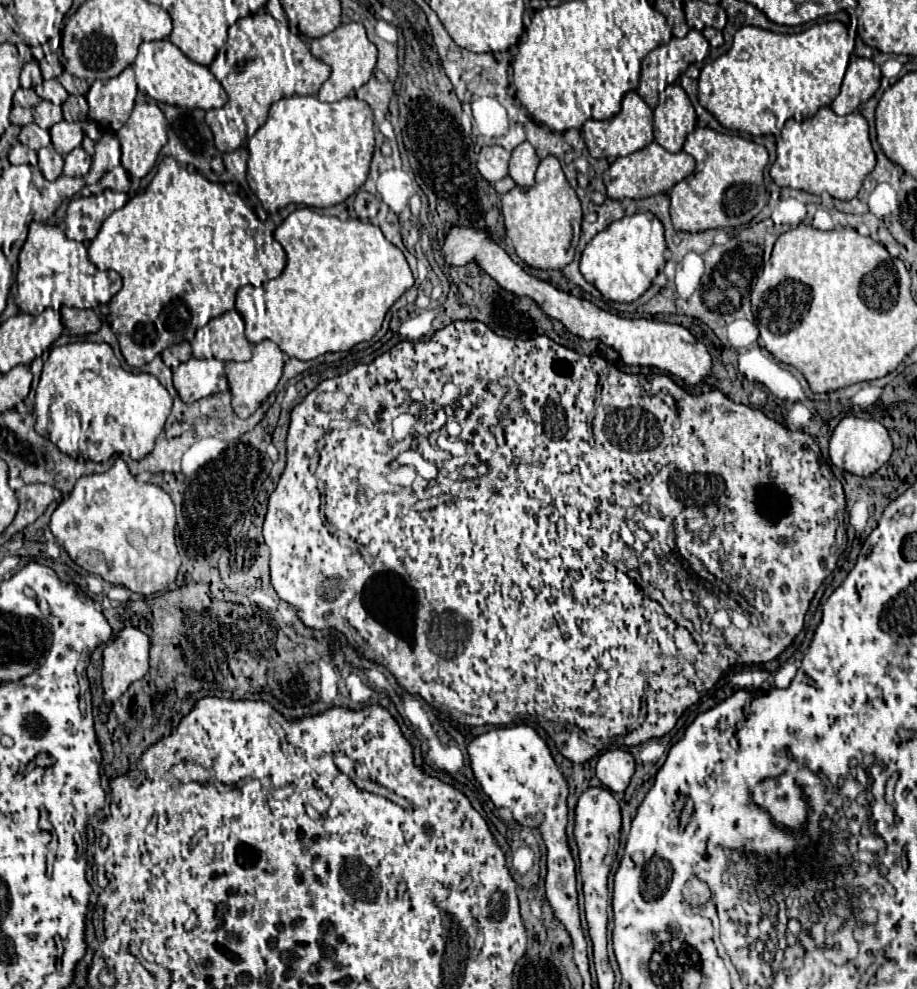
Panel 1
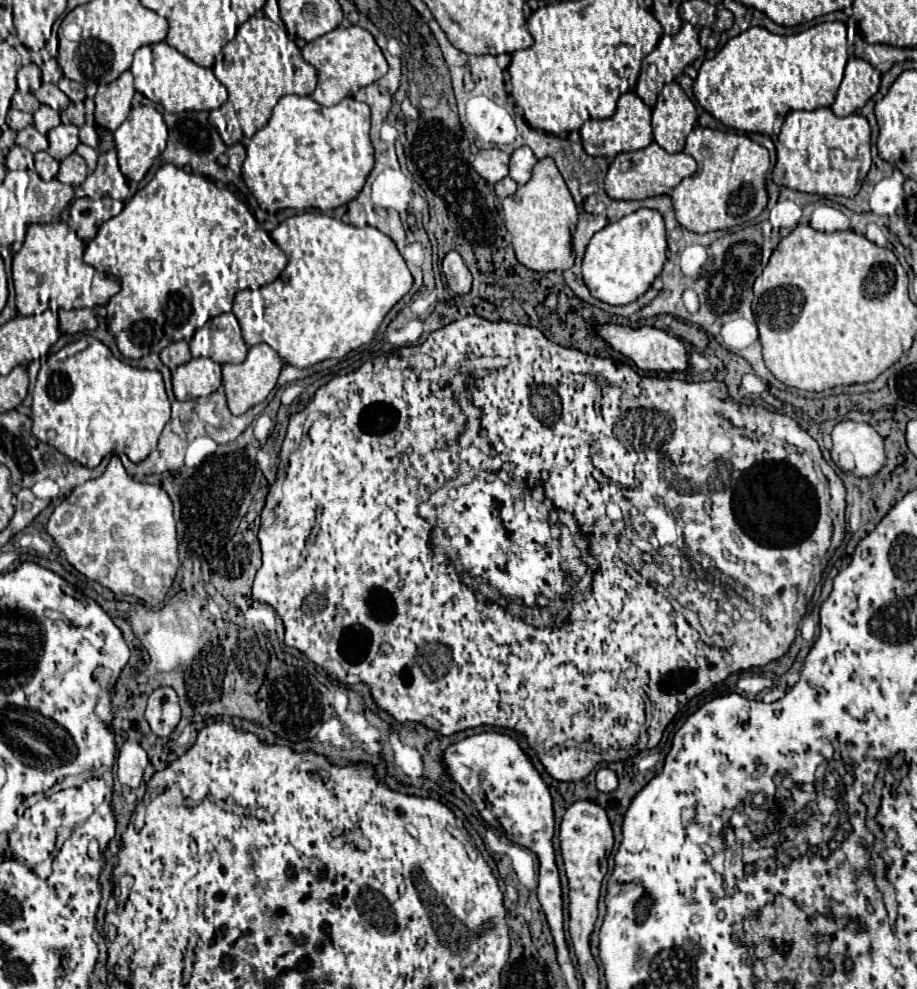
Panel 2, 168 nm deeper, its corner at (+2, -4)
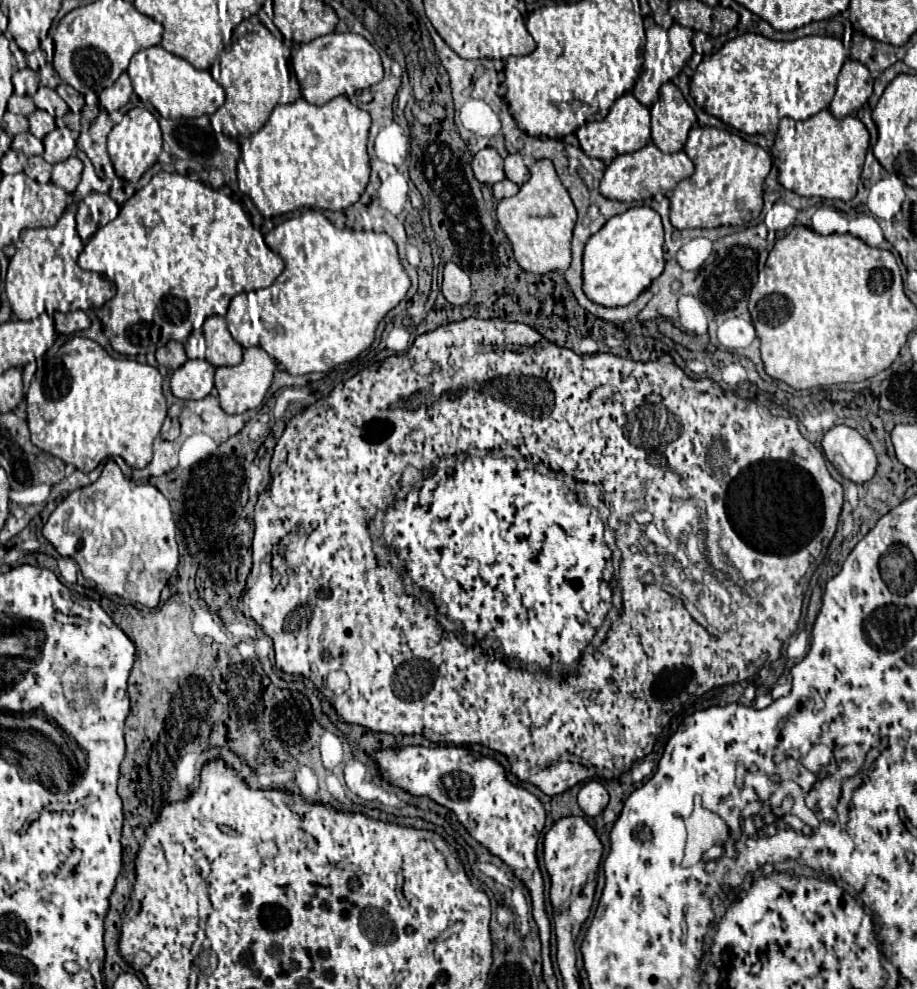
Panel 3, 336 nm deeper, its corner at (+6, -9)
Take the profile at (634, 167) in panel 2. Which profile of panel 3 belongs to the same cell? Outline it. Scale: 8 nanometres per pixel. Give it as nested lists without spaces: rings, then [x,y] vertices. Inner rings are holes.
[[[648,143],[646,147],[634,151],[634,153],[626,153],[626,155],[618,155],[604,171],[604,177],[600,181],[600,193],[608,199],[616,199],[616,201],[642,201],[648,199],[656,193],[670,193],[682,179],[690,177],[694,173],[694,163],[688,159],[688,155],[684,151],[666,155],[662,153],[654,143]]]

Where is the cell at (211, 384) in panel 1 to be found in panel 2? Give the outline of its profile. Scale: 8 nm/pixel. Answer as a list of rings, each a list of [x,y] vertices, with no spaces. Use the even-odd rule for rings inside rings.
[[[192,358],[172,374],[172,386],[178,400],[210,396],[222,384],[220,364],[210,358]]]

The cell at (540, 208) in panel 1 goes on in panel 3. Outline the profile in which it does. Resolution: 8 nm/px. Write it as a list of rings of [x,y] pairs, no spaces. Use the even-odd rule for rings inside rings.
[[[540,159],[530,169],[532,177],[514,197],[502,199],[496,207],[498,223],[504,229],[518,265],[528,273],[566,271],[570,267],[570,241],[576,225],[576,207],[560,183],[550,159]]]

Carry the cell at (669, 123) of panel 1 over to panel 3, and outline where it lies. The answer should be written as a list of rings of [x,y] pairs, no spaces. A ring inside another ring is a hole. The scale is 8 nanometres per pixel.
[[[674,83],[660,87],[660,99],[650,107],[652,113],[652,143],[662,153],[684,149],[688,131],[696,123],[696,115],[682,91]]]

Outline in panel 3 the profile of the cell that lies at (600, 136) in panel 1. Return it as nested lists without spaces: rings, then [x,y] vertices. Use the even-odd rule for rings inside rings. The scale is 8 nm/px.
[[[624,93],[610,109],[610,113],[602,121],[592,121],[582,125],[576,131],[579,146],[584,149],[588,157],[602,159],[604,163],[610,163],[616,155],[622,153],[634,153],[642,149],[650,141],[650,109],[642,105],[632,93]]]

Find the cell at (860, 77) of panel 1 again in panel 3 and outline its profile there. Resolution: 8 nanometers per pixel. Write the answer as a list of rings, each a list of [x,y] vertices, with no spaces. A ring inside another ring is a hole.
[[[846,59],[838,77],[836,95],[830,103],[830,111],[836,119],[854,115],[872,95],[874,77],[870,75],[868,67],[860,61]]]

